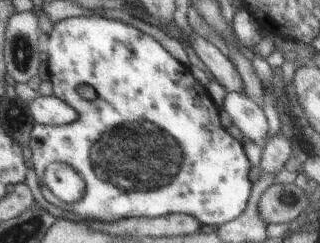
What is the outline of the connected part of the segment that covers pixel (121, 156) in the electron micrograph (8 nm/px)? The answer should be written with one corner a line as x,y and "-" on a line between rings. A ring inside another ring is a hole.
101,16
91,17
73,17
61,19
54,24
52,32
46,36
46,52
45,52
45,67
43,71
47,72
49,79
53,85
53,92
56,97
64,100
69,106
72,106
78,118
66,125
57,125
52,127
36,123
31,132
31,140
29,147
32,150
33,168
37,173
40,190
46,200
52,205
60,206
61,208
83,216
83,218
94,219
95,221
113,222
113,220
121,220
121,218
139,218
139,216
147,216
147,218
157,218
157,216
165,216
177,212
177,214
189,214
194,216
201,224
207,226
221,226
228,223
230,220
237,218
247,206
250,192
252,189
251,180
249,179
249,170
251,170
251,157
245,151
241,142
235,139
231,134
227,133
227,129
222,125
220,119
219,108
213,103
213,100
208,96
207,90
190,74
190,69
179,63
155,38
143,33
131,24
126,24
119,20
109,19
-
81,84
89,84
95,88
97,98
95,100
86,100
77,93
77,86
-
145,122
153,122
157,128
149,128
-
51,163
65,163
74,168
84,180
86,189
83,196
72,202
71,205
66,205
61,202
43,182
43,172

